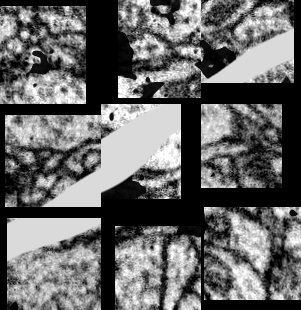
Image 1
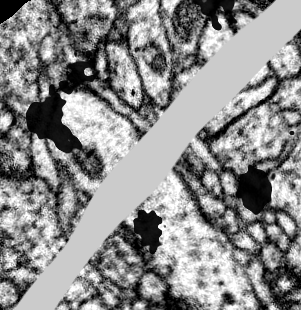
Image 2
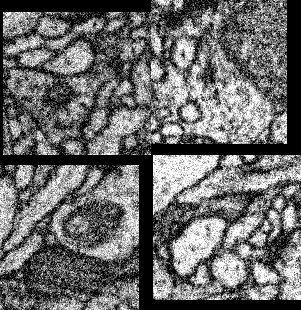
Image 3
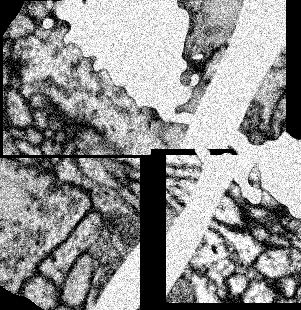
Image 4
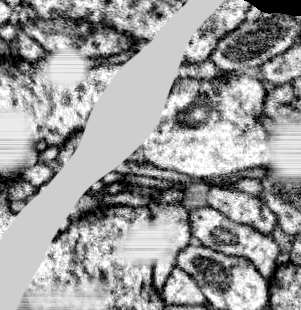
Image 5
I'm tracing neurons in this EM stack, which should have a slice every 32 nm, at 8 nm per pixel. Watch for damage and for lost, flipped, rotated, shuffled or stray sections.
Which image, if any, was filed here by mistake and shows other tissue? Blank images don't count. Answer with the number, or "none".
3

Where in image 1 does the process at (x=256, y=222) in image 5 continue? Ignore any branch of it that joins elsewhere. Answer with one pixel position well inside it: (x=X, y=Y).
(x=205, y=182)

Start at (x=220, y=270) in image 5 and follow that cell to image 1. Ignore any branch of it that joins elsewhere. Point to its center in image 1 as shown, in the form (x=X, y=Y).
(x=234, y=287)

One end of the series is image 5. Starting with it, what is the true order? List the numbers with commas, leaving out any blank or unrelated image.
5, 1, 2, 4

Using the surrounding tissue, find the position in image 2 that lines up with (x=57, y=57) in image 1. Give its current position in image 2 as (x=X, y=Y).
(x=135, y=273)

